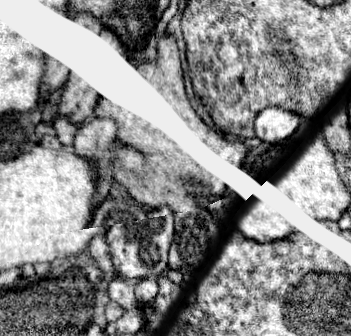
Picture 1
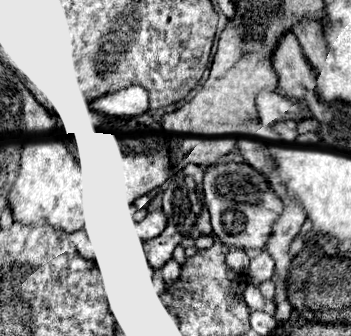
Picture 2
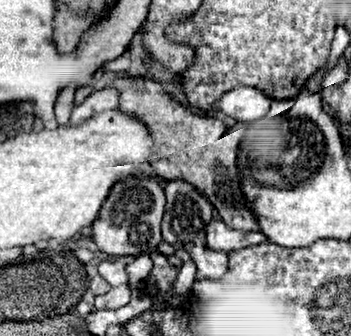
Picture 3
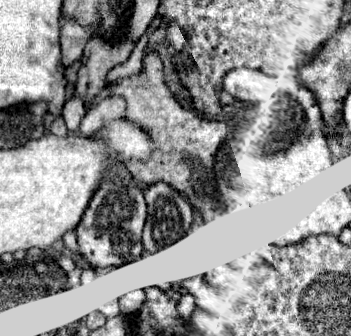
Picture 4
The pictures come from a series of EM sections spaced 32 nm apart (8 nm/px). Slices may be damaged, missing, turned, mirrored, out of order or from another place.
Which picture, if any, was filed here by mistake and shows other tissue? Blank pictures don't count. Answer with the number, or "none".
none

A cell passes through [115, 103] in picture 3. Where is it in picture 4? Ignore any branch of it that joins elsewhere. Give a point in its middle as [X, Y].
[98, 118]

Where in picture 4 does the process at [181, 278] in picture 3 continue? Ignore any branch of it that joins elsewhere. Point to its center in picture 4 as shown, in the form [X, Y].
[187, 303]

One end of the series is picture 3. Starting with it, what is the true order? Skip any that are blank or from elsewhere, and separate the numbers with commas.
3, 4, 1, 2

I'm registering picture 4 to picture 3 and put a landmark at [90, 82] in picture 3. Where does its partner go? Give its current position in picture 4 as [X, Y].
[98, 86]

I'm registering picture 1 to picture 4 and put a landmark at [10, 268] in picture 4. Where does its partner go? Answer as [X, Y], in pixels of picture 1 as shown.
[34, 284]

